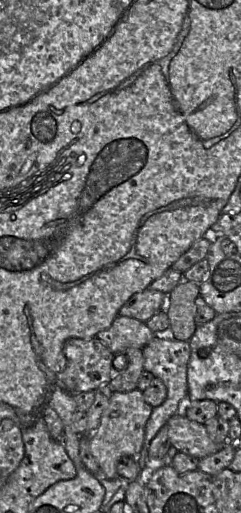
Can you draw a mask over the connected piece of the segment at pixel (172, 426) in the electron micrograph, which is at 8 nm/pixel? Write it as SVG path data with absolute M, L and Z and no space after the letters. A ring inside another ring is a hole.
M183 413L169 418L166 423L171 445L178 452L202 459L219 451L225 443L214 442L204 424L190 420Z

